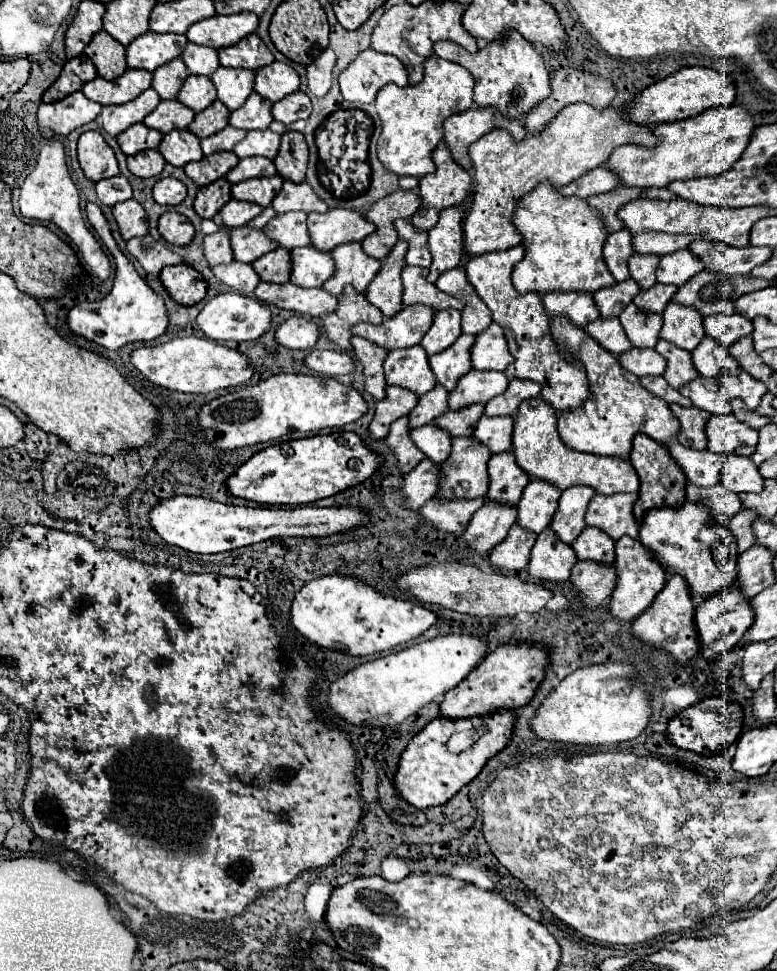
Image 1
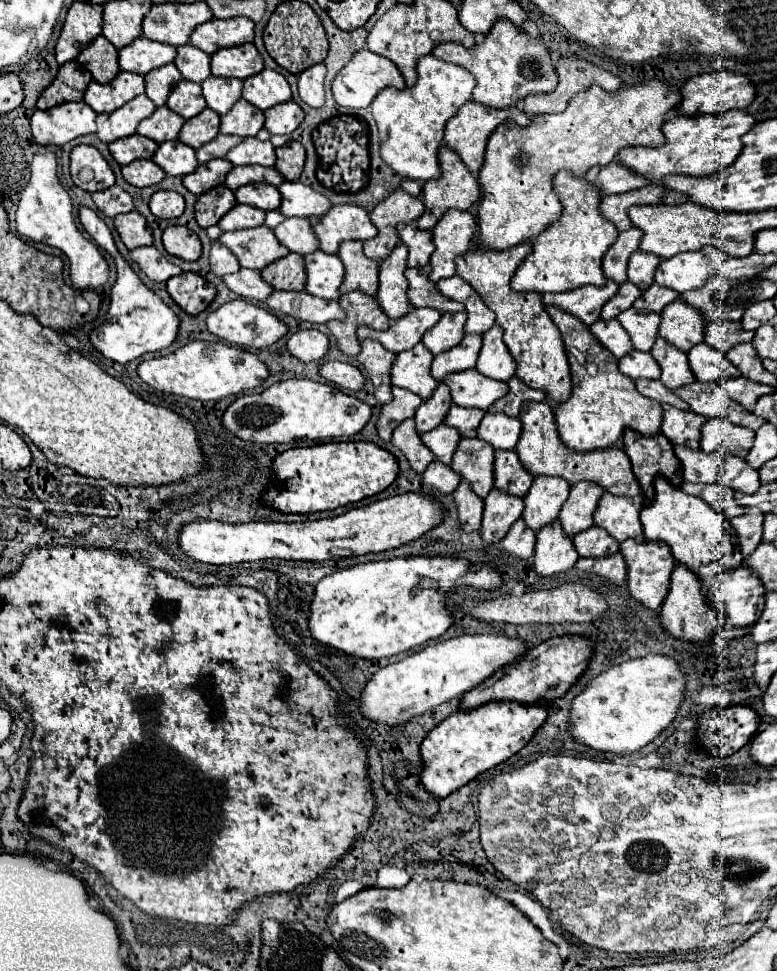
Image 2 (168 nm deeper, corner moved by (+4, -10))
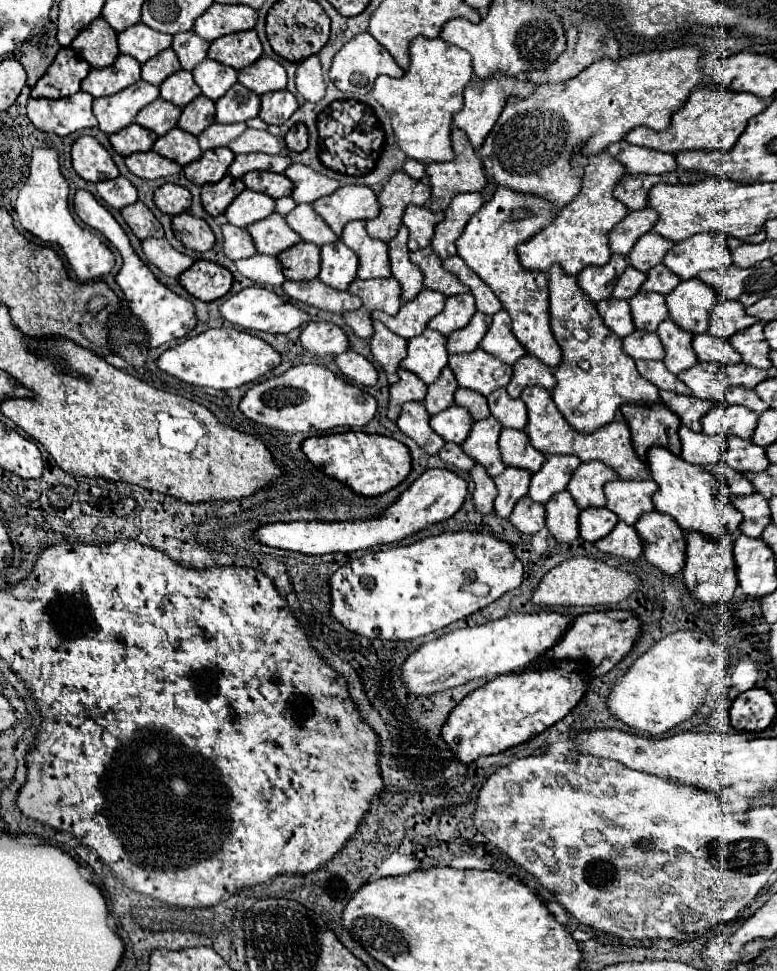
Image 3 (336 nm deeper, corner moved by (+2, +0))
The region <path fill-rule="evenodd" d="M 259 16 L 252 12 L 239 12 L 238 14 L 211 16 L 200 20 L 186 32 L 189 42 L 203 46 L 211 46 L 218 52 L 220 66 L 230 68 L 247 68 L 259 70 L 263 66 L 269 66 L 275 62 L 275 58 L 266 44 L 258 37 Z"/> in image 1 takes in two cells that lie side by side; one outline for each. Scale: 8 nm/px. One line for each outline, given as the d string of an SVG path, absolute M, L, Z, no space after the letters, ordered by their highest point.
M252 12L216 14L192 24L185 36L189 42L211 46L217 51L255 33L259 25L258 20L259 16Z
M253 33L242 40L237 40L232 46L217 50L220 66L230 68L247 68L259 70L275 62L275 58L266 44Z

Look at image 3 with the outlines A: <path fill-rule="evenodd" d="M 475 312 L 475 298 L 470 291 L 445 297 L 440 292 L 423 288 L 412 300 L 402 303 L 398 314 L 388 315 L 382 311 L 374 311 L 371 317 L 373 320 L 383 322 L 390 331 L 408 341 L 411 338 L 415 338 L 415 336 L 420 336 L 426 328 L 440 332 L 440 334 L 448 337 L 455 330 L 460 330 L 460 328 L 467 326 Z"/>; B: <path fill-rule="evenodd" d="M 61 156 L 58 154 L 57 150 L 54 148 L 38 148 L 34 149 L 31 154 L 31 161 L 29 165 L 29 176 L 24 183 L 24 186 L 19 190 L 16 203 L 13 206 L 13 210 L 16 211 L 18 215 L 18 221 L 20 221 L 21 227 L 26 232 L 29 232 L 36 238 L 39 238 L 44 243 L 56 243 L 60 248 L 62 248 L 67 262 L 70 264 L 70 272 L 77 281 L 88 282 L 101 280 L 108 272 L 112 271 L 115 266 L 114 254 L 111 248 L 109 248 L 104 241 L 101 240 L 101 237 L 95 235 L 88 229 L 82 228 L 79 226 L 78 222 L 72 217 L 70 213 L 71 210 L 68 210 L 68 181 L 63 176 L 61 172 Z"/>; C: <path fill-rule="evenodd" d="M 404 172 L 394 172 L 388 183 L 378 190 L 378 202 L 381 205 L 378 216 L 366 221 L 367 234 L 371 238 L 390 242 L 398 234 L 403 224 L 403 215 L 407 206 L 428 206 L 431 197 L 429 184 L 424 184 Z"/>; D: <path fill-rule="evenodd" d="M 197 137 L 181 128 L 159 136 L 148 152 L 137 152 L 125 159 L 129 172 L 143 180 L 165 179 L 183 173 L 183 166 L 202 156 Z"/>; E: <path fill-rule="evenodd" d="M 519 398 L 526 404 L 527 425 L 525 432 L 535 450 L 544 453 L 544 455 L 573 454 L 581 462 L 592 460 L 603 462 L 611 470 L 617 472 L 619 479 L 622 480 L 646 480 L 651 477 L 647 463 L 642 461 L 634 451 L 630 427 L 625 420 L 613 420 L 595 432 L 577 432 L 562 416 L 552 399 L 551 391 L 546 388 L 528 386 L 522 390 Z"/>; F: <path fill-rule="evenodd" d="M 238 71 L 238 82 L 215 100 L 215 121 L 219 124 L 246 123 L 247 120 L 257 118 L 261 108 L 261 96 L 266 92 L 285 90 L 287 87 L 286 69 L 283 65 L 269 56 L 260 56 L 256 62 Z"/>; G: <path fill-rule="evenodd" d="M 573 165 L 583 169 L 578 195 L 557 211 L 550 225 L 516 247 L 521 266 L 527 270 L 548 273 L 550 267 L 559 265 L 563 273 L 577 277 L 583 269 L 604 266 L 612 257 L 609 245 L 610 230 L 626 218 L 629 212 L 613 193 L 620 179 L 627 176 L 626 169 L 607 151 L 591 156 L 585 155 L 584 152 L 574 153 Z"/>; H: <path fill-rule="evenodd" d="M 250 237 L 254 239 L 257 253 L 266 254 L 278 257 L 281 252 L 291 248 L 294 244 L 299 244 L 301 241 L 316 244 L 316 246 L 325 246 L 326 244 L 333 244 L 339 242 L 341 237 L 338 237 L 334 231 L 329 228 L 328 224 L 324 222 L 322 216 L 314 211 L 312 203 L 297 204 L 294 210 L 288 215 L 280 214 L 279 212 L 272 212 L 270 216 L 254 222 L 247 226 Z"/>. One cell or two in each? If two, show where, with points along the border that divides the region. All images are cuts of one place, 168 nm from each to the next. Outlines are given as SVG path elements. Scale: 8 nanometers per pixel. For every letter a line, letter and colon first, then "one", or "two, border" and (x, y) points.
A: two, border (446, 297), (442, 309), (426, 325), (427, 327)
B: one
C: one
D: two, border (150, 149), (177, 162), (182, 167)
E: one
F: two, border (237, 82), (249, 89), (260, 96)
G: one
H: two, border (285, 215), (285, 222), (302, 240)

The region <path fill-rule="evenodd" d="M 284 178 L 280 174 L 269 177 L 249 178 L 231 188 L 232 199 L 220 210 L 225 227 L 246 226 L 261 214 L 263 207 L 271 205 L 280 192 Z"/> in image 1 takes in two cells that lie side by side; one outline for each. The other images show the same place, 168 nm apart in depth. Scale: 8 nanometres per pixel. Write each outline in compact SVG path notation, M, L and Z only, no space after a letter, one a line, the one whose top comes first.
M280 174L269 177L249 178L237 182L231 188L233 198L236 200L247 200L259 206L269 206L276 194L280 192L280 187L284 183L284 178Z
M232 197L219 213L222 215L226 228L236 228L246 226L253 218L258 217L262 210L263 206Z

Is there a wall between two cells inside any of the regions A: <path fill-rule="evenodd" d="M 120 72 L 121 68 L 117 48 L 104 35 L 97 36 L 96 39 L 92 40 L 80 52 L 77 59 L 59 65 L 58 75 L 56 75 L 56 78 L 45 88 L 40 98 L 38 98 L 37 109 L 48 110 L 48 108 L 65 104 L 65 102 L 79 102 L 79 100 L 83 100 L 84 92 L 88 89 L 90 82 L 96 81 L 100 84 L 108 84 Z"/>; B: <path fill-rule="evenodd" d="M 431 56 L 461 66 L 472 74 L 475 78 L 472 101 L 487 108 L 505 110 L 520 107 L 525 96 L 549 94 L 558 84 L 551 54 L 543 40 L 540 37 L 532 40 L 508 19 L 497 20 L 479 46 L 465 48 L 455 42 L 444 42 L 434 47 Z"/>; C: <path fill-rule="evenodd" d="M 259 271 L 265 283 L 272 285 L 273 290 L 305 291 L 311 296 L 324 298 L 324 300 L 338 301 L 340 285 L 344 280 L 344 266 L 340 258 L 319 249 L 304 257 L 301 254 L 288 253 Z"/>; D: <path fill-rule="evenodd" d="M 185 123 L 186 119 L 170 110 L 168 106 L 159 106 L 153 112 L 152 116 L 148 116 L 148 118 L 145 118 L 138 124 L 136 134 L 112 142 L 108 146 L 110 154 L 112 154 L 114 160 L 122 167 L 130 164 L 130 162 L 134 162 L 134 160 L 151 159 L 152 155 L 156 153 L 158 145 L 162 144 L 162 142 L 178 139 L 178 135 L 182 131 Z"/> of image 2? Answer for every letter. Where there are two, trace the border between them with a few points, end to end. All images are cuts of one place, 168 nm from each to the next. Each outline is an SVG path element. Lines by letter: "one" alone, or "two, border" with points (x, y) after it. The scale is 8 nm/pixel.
A: two, border (77, 59), (89, 72), (93, 80)
B: one
C: two, border (303, 257), (305, 273), (304, 290)
D: two, border (137, 133), (145, 135), (159, 144)

